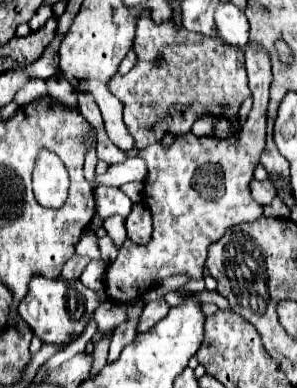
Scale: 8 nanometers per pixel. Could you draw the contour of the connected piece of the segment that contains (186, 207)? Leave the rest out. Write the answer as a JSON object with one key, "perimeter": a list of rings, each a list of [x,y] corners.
{"perimeter":[[[245,46],[245,66],[253,106],[247,122],[235,138],[217,140],[213,136],[197,138],[195,134],[177,136],[169,150],[151,144],[139,152],[147,162],[143,202],[151,212],[153,236],[149,244],[135,244],[129,238],[123,242],[119,256],[107,268],[105,288],[109,298],[131,302],[143,296],[163,278],[185,274],[189,280],[205,276],[207,246],[219,240],[225,228],[241,222],[253,222],[261,216],[261,206],[249,192],[253,168],[259,164],[265,146],[265,110],[269,102],[271,64],[267,52],[259,46]]]}

